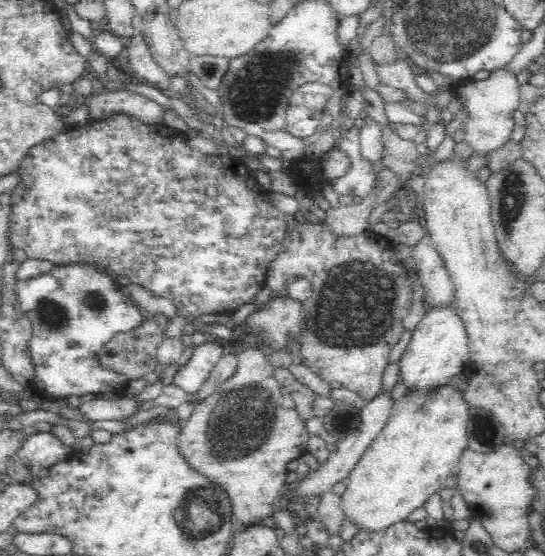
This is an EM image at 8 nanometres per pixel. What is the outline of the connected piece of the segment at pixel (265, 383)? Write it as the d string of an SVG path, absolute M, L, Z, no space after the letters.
M246 348L237 353L236 375L217 389L217 392L202 404L194 407L190 418L182 424L176 438L176 451L195 473L206 477L219 486L232 506L231 521L235 533L252 527L260 527L274 513L278 489L285 483L286 464L307 454L310 435L306 431L305 420L290 394L274 377L275 370L268 357L257 348Z

